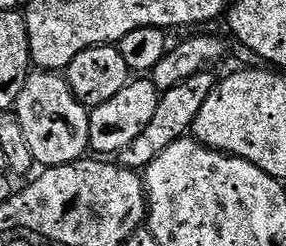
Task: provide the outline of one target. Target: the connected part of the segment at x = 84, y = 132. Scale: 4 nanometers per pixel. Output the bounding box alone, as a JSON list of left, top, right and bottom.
[16,72,90,168]

